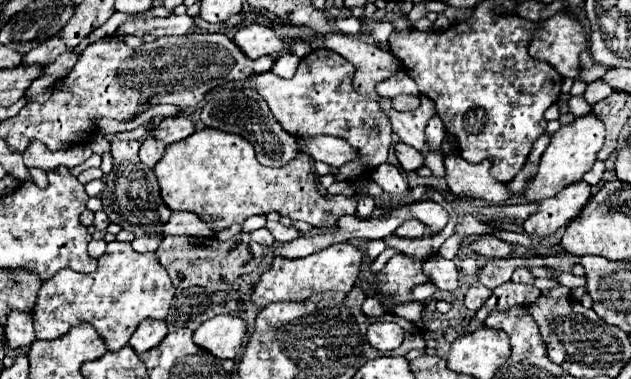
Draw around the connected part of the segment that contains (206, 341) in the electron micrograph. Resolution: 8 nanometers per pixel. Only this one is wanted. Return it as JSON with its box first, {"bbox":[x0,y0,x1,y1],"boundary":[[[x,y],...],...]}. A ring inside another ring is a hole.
{"bbox":[193,314,247,360],"boundary":[[[219,314],[203,322],[195,330],[193,340],[197,346],[225,360],[225,358],[235,358],[239,354],[245,334],[247,334],[247,322],[243,318]]]}

